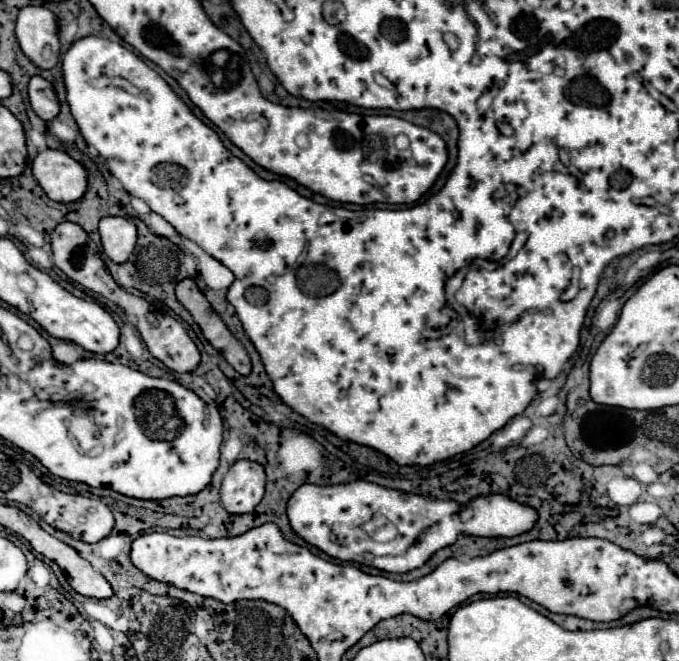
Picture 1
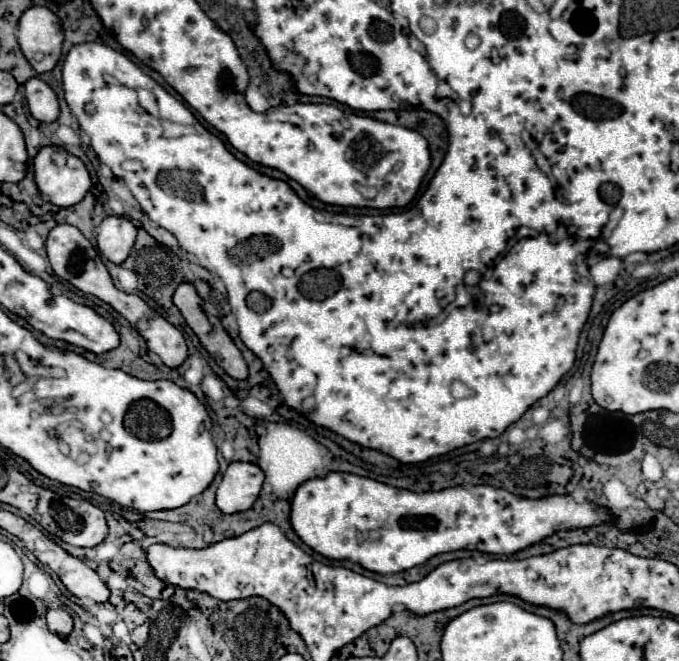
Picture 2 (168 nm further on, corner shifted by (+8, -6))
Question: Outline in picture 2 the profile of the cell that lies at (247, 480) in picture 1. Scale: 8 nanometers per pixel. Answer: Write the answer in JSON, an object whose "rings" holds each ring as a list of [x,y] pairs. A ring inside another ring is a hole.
{"rings":[[[231,462],[217,490],[217,508],[223,514],[249,510],[259,496],[263,478],[265,474],[257,464]]]}

